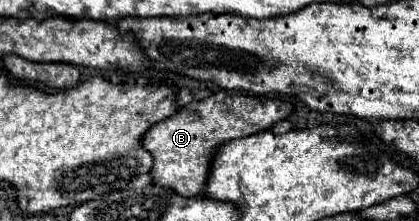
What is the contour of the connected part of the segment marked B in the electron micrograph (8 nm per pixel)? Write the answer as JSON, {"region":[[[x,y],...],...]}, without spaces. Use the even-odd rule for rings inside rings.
{"region":[[[220,90],[188,106],[188,110],[182,106],[172,118],[158,122],[148,130],[148,134],[144,134],[144,146],[154,156],[154,168],[150,172],[154,184],[174,188],[182,196],[198,196],[204,192],[216,146],[270,130],[276,122],[288,118],[294,112],[294,104],[288,100],[248,96],[228,90]]]}

